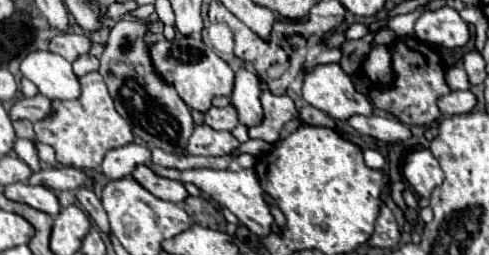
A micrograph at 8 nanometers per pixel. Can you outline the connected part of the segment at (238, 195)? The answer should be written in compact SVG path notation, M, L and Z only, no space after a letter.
M149 165L149 169L155 175L161 175L161 177L173 179L173 181L197 185L203 193L207 193L219 205L227 207L239 219L239 223L243 223L251 233L255 233L259 237L263 237L265 233L271 233L273 217L267 209L267 201L261 193L261 185L259 185L257 175L255 175L253 169L241 169L241 171L231 171L231 169L223 169L223 171L217 171L217 169L189 169L189 171L179 171L179 169L159 167L159 165Z

